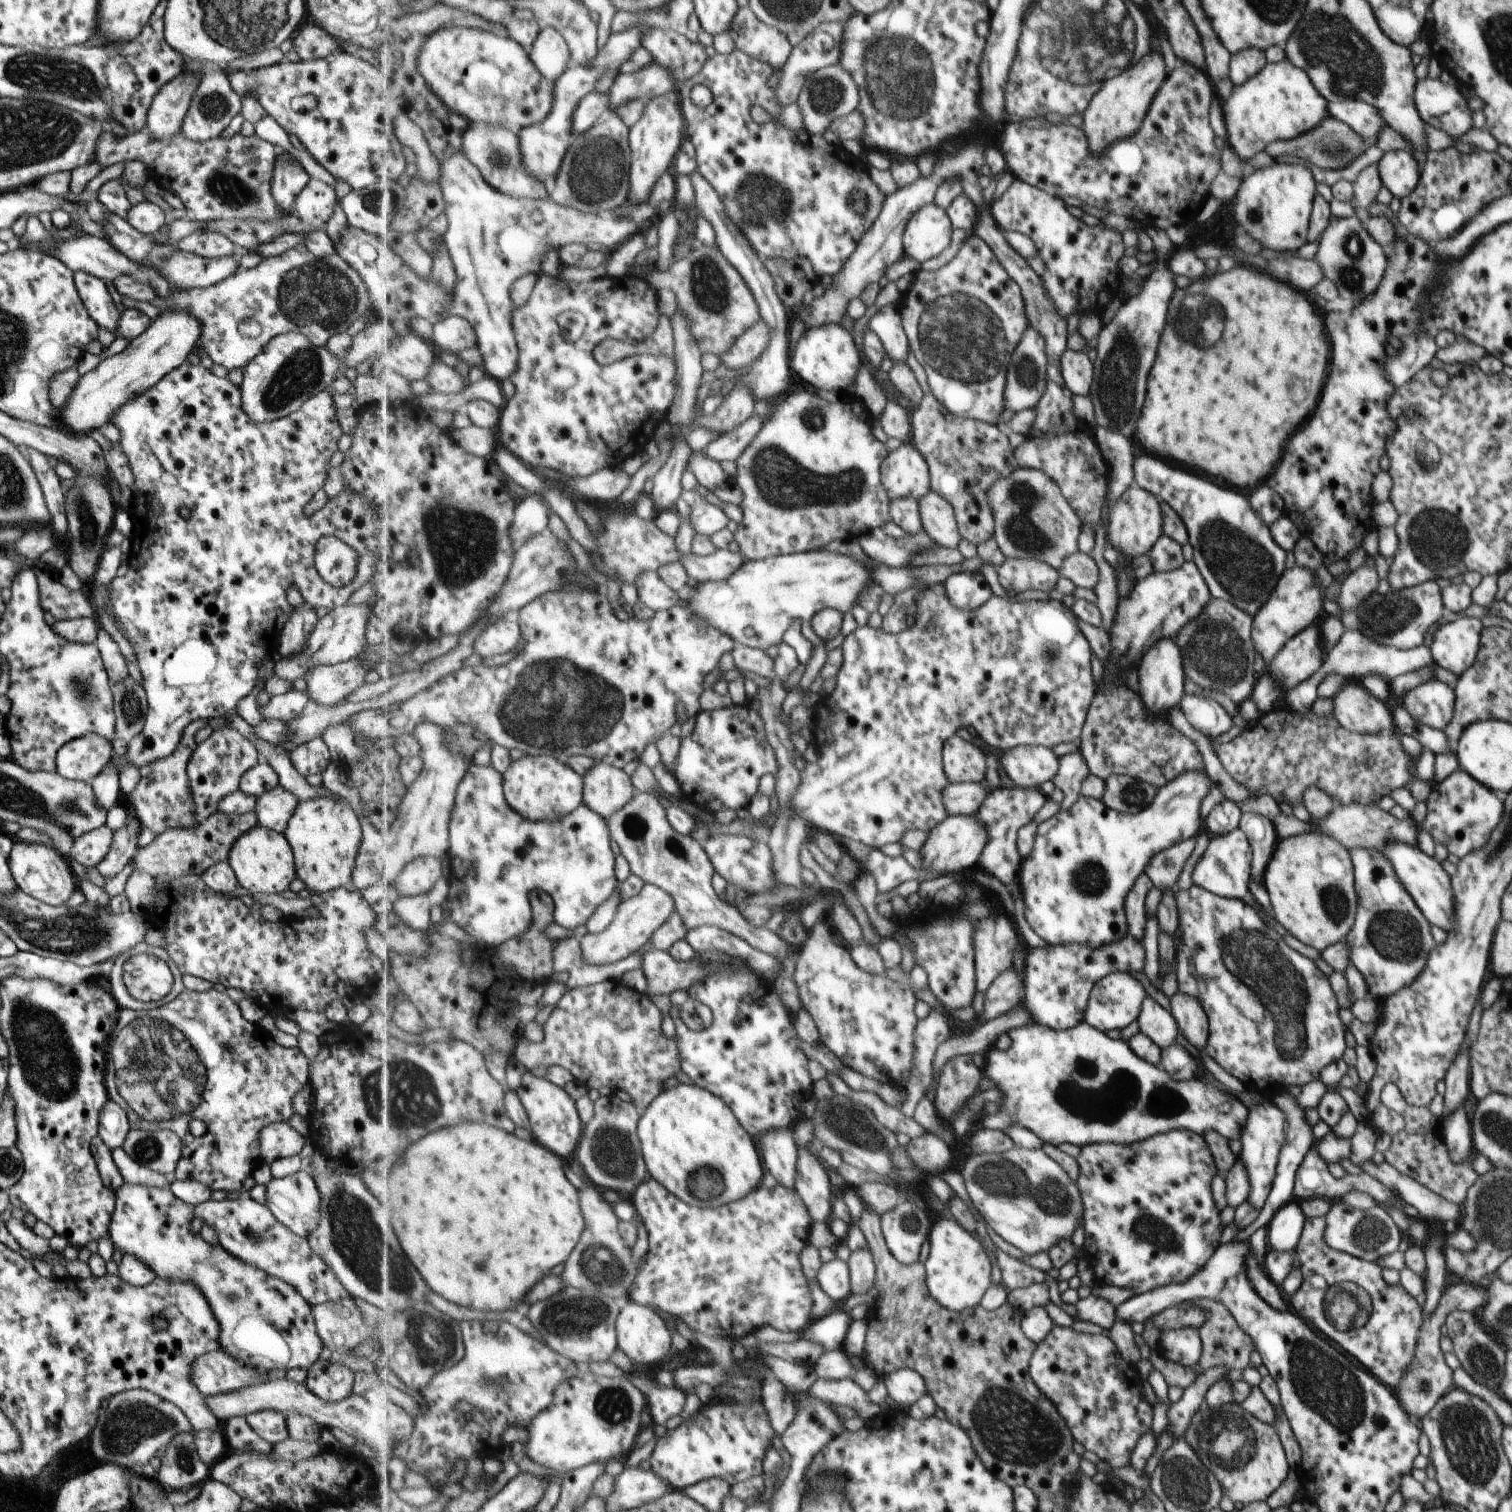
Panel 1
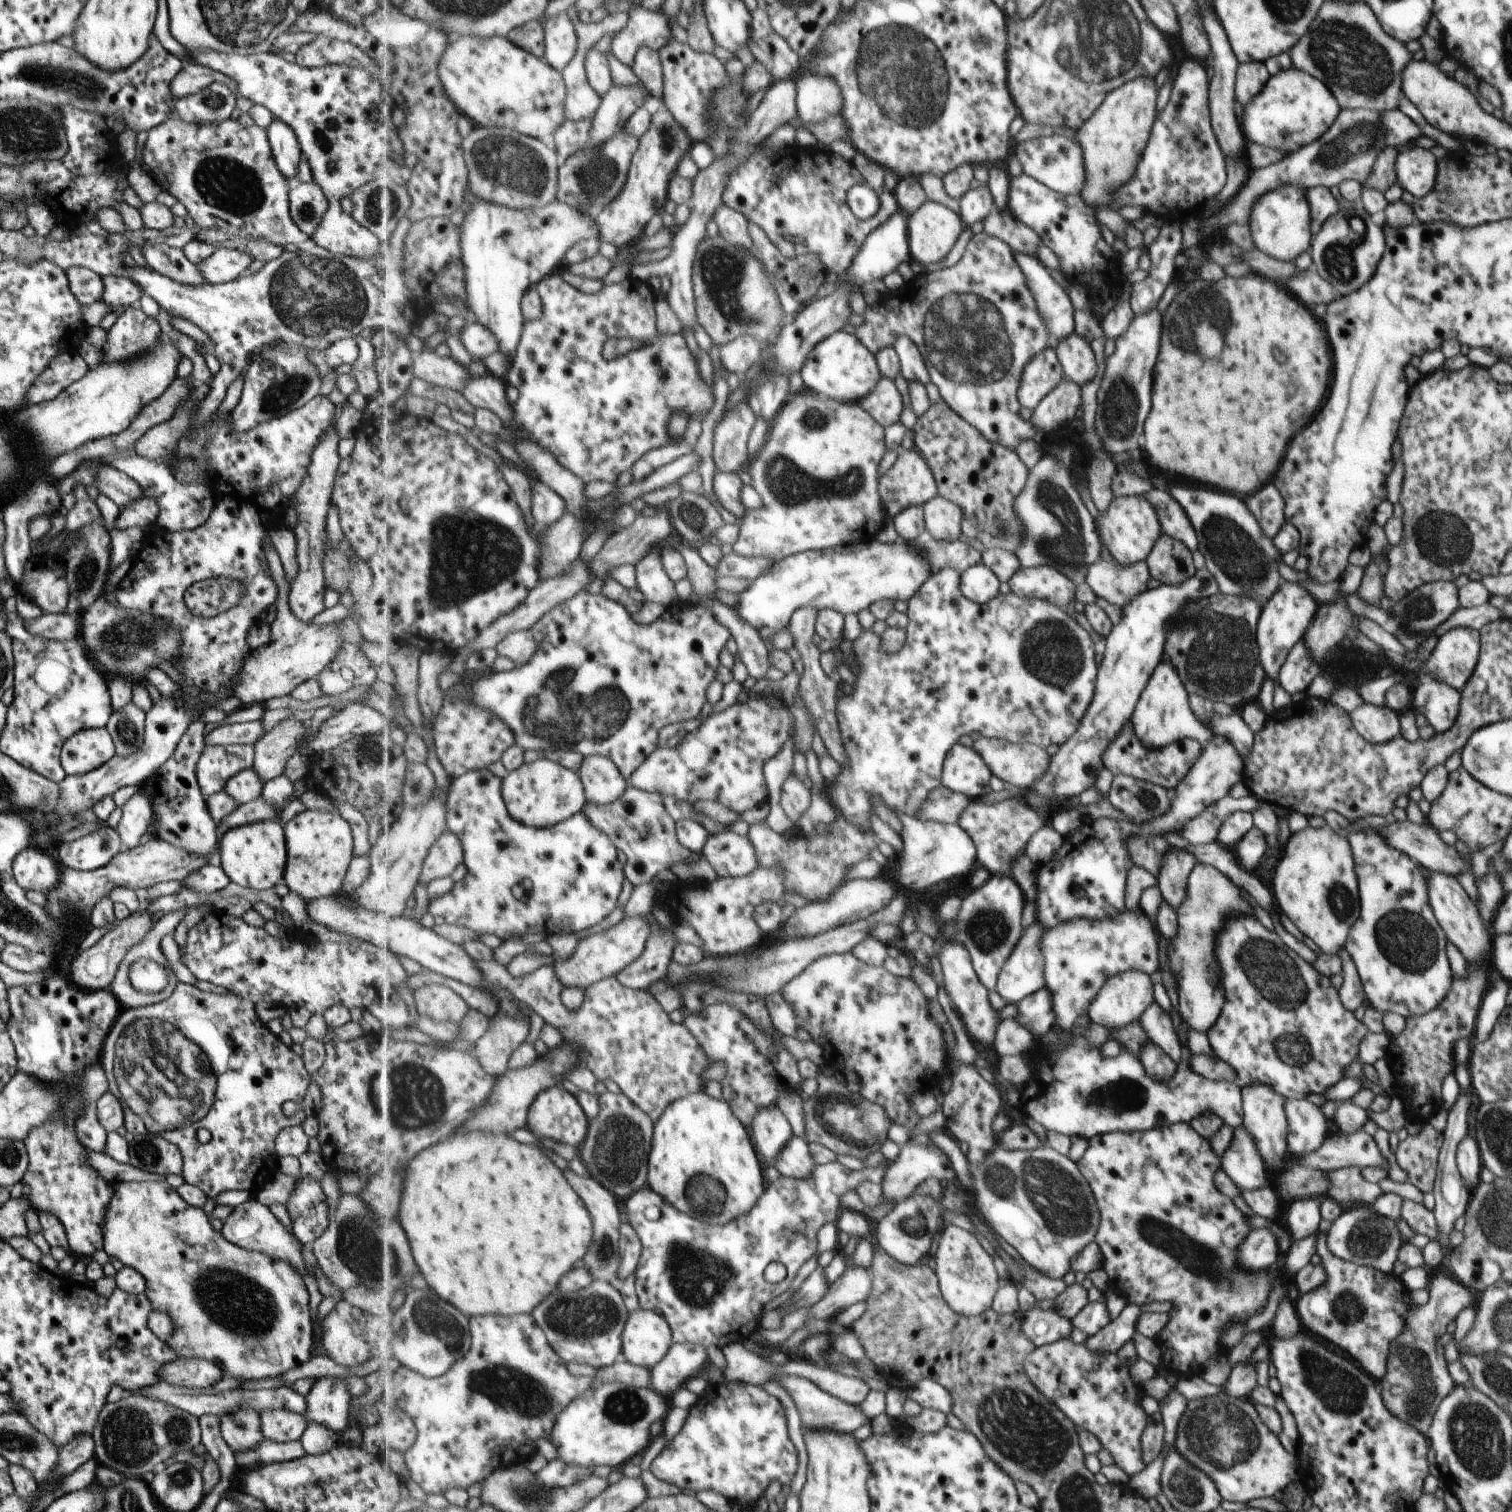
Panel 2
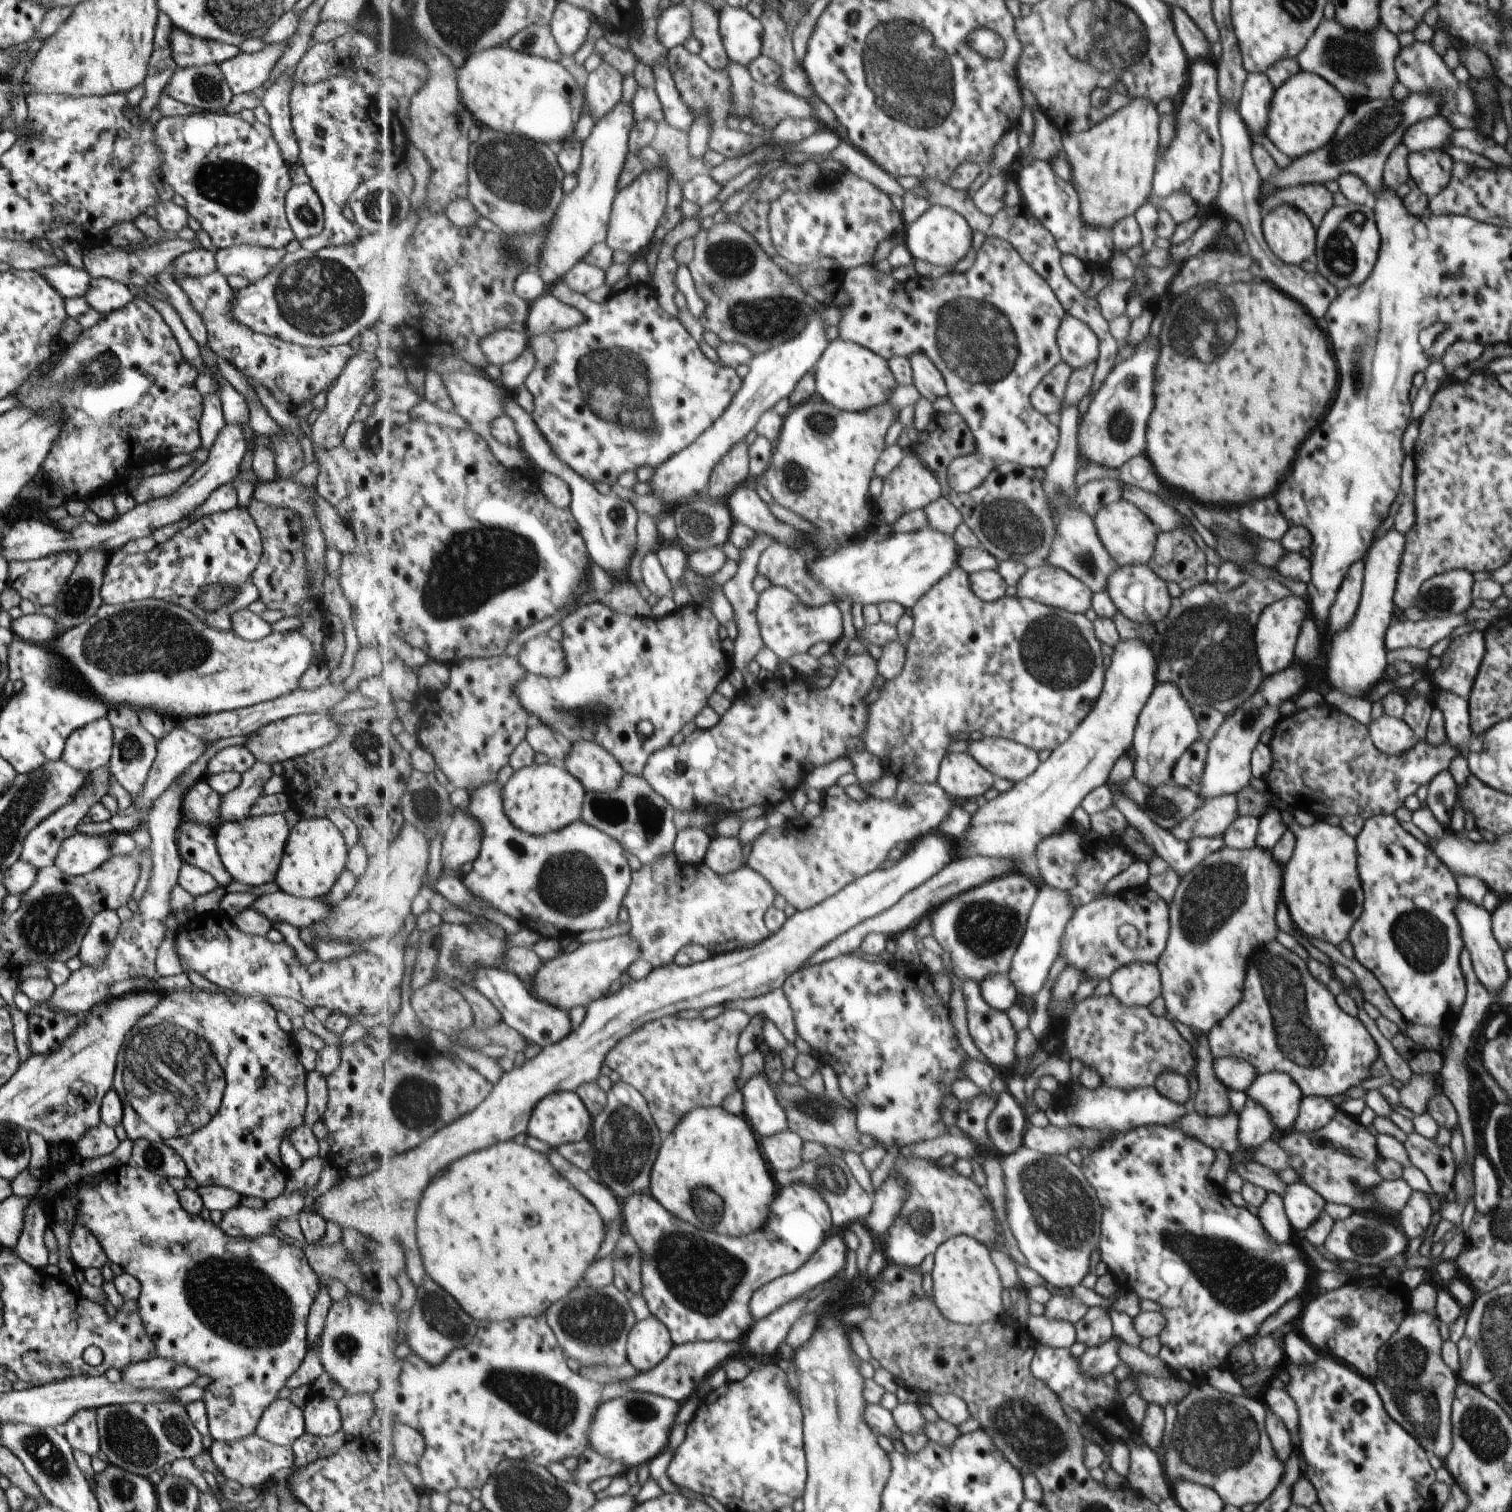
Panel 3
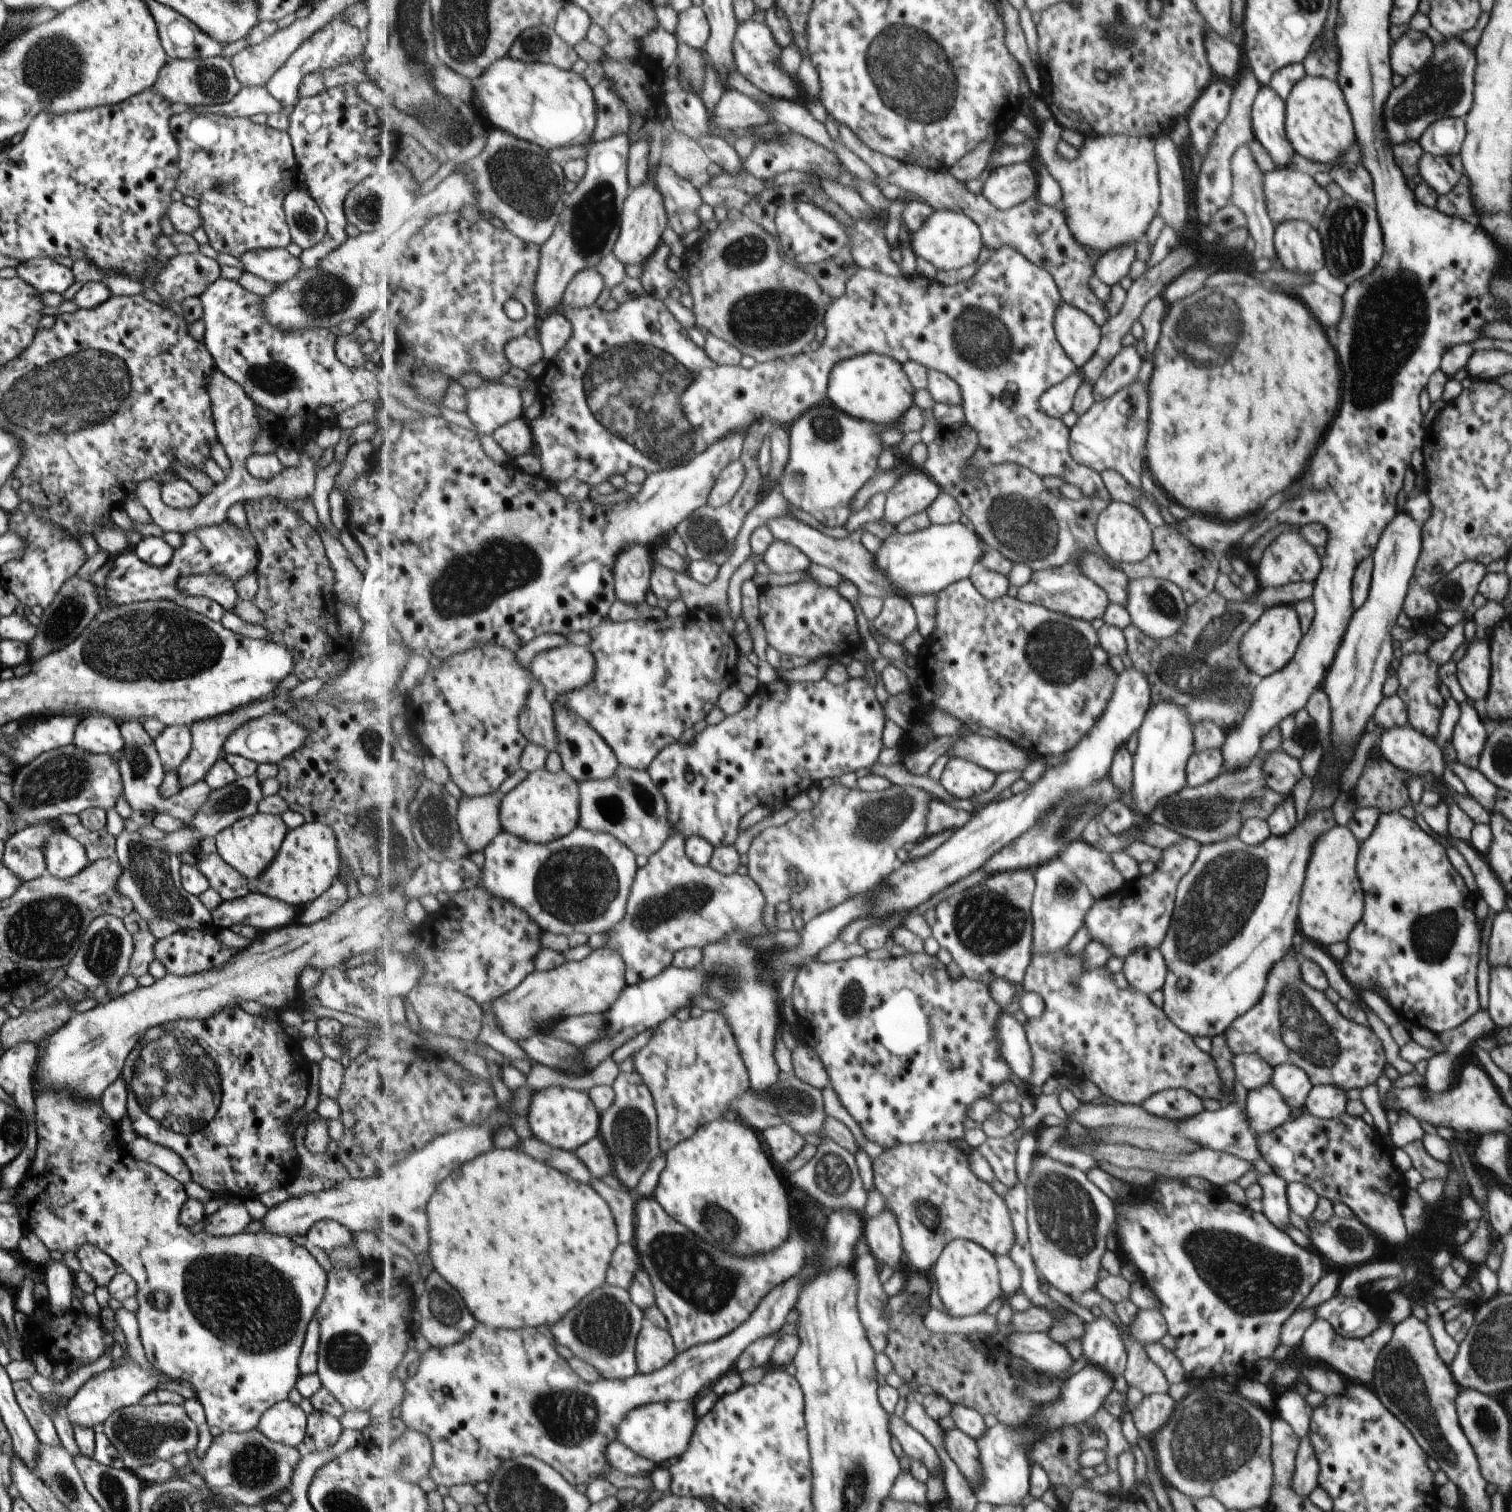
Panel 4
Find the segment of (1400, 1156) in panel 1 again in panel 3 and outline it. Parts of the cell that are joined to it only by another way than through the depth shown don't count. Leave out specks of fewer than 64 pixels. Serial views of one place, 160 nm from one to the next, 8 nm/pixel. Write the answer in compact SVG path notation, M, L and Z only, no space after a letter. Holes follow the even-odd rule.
M1410 1132L1402 1142L1408 1161L1428 1180L1432 1193L1445 1196L1452 1189L1455 1159L1448 1147L1440 1148L1433 1139Z

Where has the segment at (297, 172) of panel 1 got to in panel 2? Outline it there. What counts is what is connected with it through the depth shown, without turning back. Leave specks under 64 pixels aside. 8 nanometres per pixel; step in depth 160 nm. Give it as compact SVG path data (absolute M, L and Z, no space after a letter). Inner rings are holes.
M272 117L265 129L270 151L281 174L289 183L295 182L295 172L301 151L299 143L288 124Z

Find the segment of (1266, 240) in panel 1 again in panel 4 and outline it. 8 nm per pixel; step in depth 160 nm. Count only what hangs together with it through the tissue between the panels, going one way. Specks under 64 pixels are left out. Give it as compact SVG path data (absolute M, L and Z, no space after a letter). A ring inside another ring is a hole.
M1281 223L1275 226L1272 240L1277 261L1285 270L1311 276L1324 267L1323 242L1309 223Z

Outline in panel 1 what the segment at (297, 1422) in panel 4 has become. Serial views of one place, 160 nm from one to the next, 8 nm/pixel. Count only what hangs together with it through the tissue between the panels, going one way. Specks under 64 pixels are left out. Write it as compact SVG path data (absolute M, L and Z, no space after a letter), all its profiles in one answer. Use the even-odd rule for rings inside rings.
M262 1410L244 1416L253 1432L270 1445L275 1445L288 1437L285 1414L274 1410Z

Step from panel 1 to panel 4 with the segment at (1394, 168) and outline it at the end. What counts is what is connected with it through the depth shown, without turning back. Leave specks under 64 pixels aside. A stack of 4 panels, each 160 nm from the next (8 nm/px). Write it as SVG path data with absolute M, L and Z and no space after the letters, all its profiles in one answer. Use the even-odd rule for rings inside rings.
M1423 153L1418 160L1418 174L1438 195L1444 195L1458 184L1463 170L1458 155Z

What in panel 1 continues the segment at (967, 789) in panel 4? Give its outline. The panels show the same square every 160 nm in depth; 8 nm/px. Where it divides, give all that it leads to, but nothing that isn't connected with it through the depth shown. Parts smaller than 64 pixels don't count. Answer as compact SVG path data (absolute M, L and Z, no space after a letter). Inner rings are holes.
M955 736L944 749L944 769L951 783L979 783L986 780L989 757L972 740Z

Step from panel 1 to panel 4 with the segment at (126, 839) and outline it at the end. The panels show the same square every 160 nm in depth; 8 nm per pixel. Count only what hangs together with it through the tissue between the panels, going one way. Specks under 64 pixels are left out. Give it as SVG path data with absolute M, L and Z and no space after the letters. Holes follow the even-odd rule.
M169 725L152 740L164 774L175 769L190 751L191 738L187 725Z

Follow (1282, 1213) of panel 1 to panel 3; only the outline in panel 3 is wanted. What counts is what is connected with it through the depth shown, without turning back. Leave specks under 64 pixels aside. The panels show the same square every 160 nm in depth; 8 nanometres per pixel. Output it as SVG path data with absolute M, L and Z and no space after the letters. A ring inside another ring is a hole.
M1292 1182L1282 1192L1282 1203L1293 1230L1305 1230L1324 1210L1326 1203L1305 1183Z

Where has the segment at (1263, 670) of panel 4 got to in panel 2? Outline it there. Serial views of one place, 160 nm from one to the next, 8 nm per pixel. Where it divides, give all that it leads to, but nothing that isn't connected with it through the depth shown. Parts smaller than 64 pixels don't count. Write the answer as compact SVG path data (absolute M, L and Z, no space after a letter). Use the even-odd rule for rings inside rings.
M1282 580L1278 589L1265 601L1257 622L1257 642L1260 644L1261 666L1264 666L1269 679L1273 683L1273 701L1274 709L1282 709L1285 705L1291 703L1290 695L1279 686L1277 677L1280 674L1282 666L1287 661L1287 656L1297 641L1304 636L1309 620L1316 616L1317 604L1313 598L1299 588L1297 583L1290 583Z

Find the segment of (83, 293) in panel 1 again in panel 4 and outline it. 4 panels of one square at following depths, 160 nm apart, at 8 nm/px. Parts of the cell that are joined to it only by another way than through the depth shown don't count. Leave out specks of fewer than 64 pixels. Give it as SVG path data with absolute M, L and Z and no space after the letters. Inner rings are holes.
M33 258L19 262L17 276L33 286L40 294L62 294L74 283L70 268L65 268L51 258Z

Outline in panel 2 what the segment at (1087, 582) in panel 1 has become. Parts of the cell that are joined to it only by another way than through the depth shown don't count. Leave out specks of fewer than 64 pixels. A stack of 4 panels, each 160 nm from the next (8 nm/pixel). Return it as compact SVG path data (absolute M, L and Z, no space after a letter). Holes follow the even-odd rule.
M1099 560L1086 567L1085 584L1089 585L1097 597L1119 609L1148 589L1150 574L1145 560L1135 565Z

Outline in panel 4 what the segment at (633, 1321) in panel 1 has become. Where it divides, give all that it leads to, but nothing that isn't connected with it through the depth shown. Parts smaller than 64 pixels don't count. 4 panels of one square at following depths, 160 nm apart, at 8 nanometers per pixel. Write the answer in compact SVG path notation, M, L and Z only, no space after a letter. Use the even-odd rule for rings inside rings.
M644 1321L636 1342L636 1359L641 1373L655 1373L676 1360L679 1351L675 1339L665 1325Z

